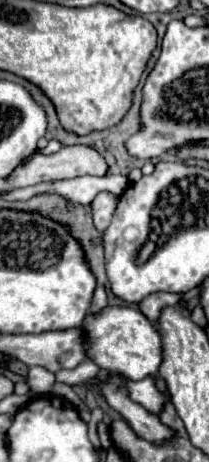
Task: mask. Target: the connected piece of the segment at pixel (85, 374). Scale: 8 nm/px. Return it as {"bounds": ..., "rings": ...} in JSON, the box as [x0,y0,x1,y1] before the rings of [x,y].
{"bounds":[55,360,99,386],"rings":[[[85,360],[73,370],[59,370],[55,374],[55,378],[57,378],[57,382],[77,386],[83,382],[97,382],[97,378],[95,378],[97,372],[99,372],[99,366],[95,366],[95,362],[91,362],[91,360]]]}

